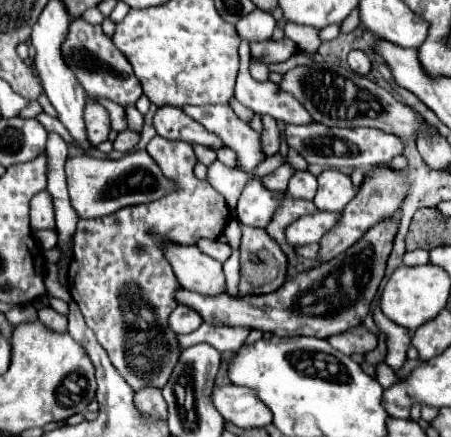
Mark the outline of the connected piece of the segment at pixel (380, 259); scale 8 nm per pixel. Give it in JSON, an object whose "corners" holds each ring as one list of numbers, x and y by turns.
{"corners":[[397,213,395,217,371,227,361,241,349,247,349,251,337,255,337,259,331,259,329,263,321,263,303,273,297,273,273,293,245,297,233,297,229,293,201,295,179,287,175,291,175,301,179,305,193,307,203,317,203,321,211,325,259,329,263,333,273,333,279,337,313,335,319,339,327,339,331,335,345,333,347,329,361,325,361,321,369,313,371,301,385,273,385,263,391,253,399,217,401,215]]}

